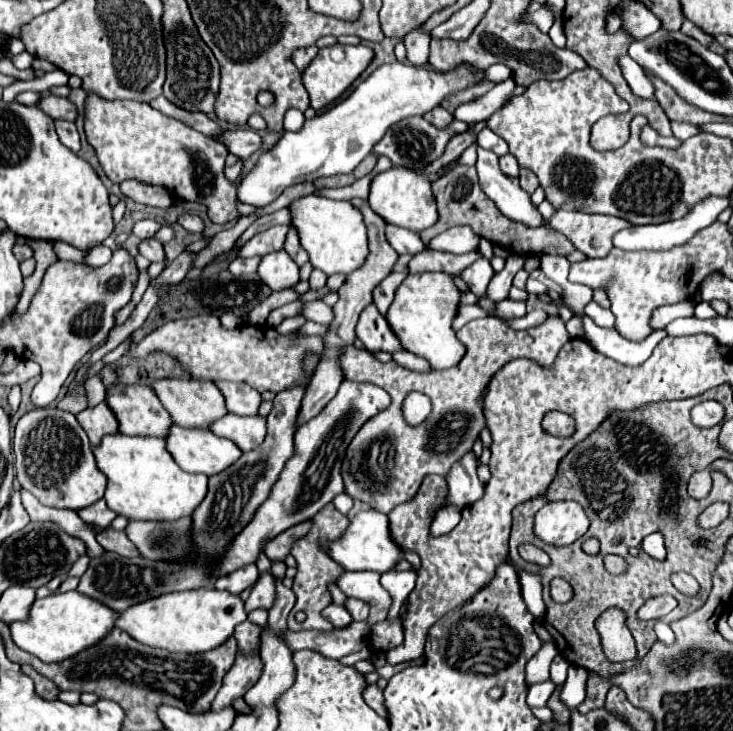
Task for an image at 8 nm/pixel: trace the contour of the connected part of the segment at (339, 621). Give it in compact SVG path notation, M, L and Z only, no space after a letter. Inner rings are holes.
M329 604L323 612L323 618L327 618L335 628L343 628L343 626L349 626L353 622L351 614L347 612L345 606L337 606L337 604Z

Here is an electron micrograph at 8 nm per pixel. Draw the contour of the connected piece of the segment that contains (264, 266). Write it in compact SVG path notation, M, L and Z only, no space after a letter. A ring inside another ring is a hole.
M277 250L261 258L259 278L271 290L291 288L295 282L299 282L299 266L291 260L291 256L285 250Z

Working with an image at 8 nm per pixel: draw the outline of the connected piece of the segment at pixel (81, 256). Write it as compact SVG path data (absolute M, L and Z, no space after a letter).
M51 242L53 244L53 250L55 254L59 256L59 260L71 260L71 262L77 262L77 264L85 264L85 256L87 252L71 246L71 244L65 244L65 242Z

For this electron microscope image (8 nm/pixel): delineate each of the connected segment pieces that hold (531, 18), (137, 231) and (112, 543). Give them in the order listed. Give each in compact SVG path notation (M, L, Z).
M543 4L543 6L537 10L537 14L525 14L525 16L523 16L523 22L531 22L531 24L535 24L541 32L549 32L549 28L551 28L553 22L555 22L555 16L551 14L549 4Z
M147 218L147 220L139 220L139 222L135 222L131 234L137 236L137 238L141 238L141 240L147 240L147 238L151 238L159 228L161 228L161 224L159 224L157 220Z
M111 528L107 530L101 530L97 534L97 542L105 548L105 550L111 550L111 552L117 552L121 556L139 556L139 552L129 544L129 538L125 538L125 532L115 532Z

